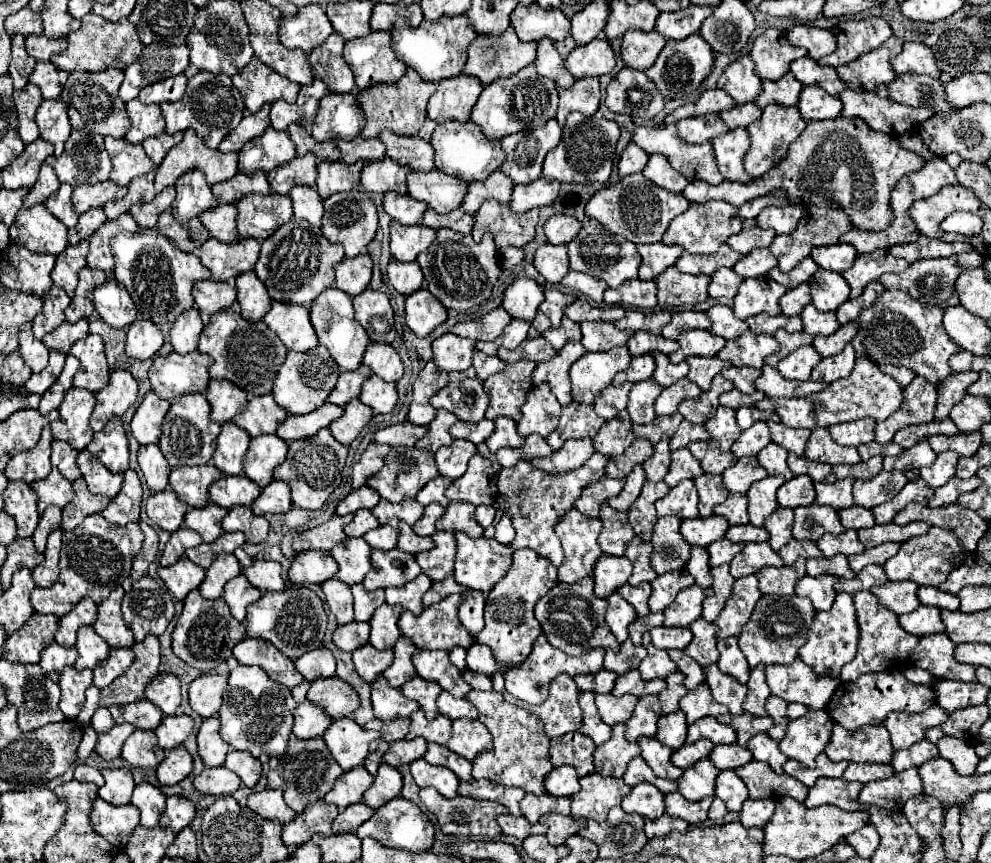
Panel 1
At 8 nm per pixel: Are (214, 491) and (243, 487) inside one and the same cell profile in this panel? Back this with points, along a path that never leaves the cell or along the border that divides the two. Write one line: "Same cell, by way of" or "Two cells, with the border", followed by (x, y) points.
Same cell, by way of (223, 496)

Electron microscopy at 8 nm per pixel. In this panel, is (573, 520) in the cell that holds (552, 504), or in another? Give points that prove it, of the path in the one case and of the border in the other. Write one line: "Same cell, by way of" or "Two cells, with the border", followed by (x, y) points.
Two cells, with the border (563, 559), (564, 552), (562, 547), (560, 547), (560, 540), (555, 534), (554, 527), (557, 525), (557, 522), (561, 521), (565, 512), (574, 507)

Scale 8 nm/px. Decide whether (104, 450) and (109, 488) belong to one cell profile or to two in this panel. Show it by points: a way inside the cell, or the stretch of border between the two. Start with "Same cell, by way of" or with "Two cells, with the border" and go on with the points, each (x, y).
Two cells, with the border (86, 449), (91, 454), (94, 454), (111, 472), (122, 474)

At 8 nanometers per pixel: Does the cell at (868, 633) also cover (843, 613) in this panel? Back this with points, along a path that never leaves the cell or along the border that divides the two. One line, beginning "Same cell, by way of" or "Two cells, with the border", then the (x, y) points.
Two cells, with the border (840, 679), (841, 670), (849, 662), (851, 662), (851, 660), (853, 660), (858, 646), (858, 624), (852, 595)

